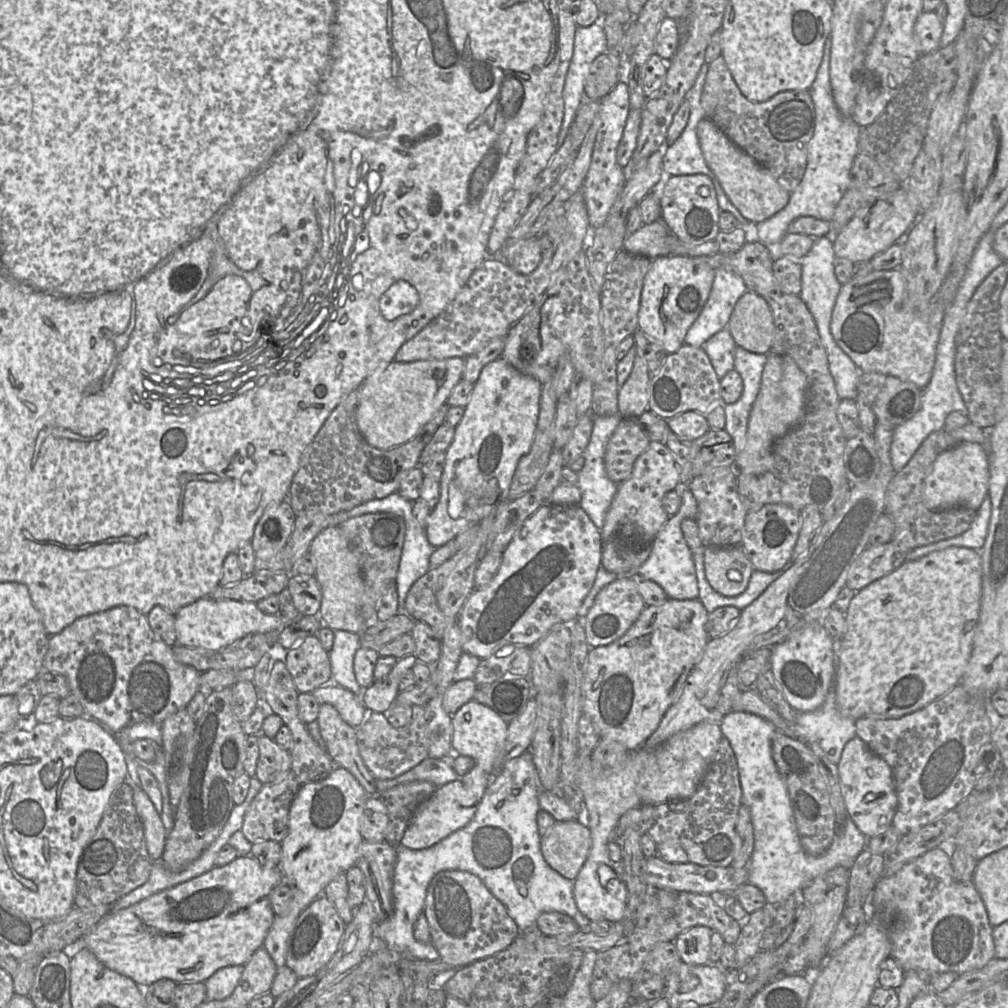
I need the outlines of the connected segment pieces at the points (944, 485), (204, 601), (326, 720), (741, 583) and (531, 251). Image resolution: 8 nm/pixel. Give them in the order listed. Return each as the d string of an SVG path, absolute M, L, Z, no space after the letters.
M962 443L942 452L933 463L924 482L923 501L933 511L954 507L980 508L988 496L989 455L981 444Z
M200 598L175 613L177 644L206 650L220 650L253 633L278 633L287 627L280 614L265 614L254 602Z
M321 704L317 717L326 750L334 763L348 770L368 796L377 796L376 778L365 766L357 745L356 728L346 723L331 704Z
M740 545L705 547L704 567L711 587L726 597L742 594L754 571L751 561Z
M538 237L508 240L500 252L500 258L519 273L533 272L542 259Z

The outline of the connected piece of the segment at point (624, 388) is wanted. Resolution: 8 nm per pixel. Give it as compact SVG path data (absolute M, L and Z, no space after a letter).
M637 347L633 369L618 391L618 412L622 418L637 418L649 410L651 373L642 351Z

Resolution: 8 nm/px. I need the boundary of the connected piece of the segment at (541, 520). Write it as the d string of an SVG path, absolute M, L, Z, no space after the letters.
M543 503L536 512L524 521L521 528L516 532L511 542L504 550L500 568L491 582L484 587L474 590L466 600L459 615L463 652L472 654L483 660L493 655L497 649L504 645L514 644L531 647L544 638L555 625L560 623L571 624L575 620L580 620L580 618L577 617L577 612L585 597L591 590L597 572L601 566L602 546L603 540L600 530L597 529L589 516L579 505L556 505Z

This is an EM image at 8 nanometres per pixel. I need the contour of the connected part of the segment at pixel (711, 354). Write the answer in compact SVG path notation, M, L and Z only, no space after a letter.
M727 327L714 334L702 345L719 380L734 369L736 347Z

